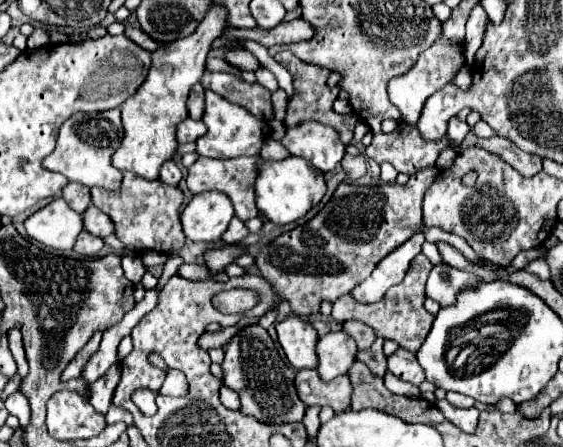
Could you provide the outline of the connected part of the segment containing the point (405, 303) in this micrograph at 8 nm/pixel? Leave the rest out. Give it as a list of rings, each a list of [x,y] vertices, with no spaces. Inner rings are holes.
[[[419,253],[415,257],[415,261],[411,263],[405,279],[391,287],[385,297],[375,303],[375,305],[363,305],[363,303],[357,303],[351,295],[343,295],[339,297],[335,303],[333,303],[333,319],[339,321],[339,323],[345,323],[349,319],[357,319],[357,321],[365,321],[369,323],[369,327],[375,329],[375,333],[379,337],[385,337],[385,339],[393,339],[397,341],[401,347],[409,349],[411,353],[417,353],[417,349],[421,347],[421,341],[425,341],[429,329],[431,329],[431,323],[433,323],[433,315],[429,311],[425,311],[423,307],[423,301],[425,301],[425,281],[429,277],[429,271],[431,271],[431,263],[429,259]],[[341,315],[341,319],[339,319]]]

